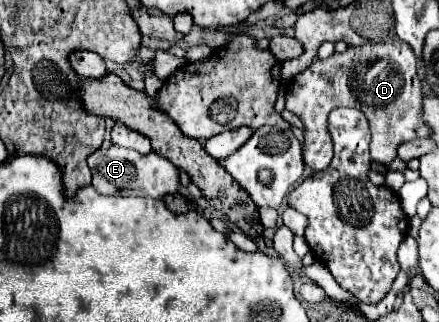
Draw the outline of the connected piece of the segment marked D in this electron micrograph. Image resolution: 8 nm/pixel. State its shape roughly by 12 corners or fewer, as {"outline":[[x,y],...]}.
{"outline":[[405,41],[347,47],[291,79],[305,163],[333,157],[327,115],[361,109],[371,159],[415,139],[423,85]]}

